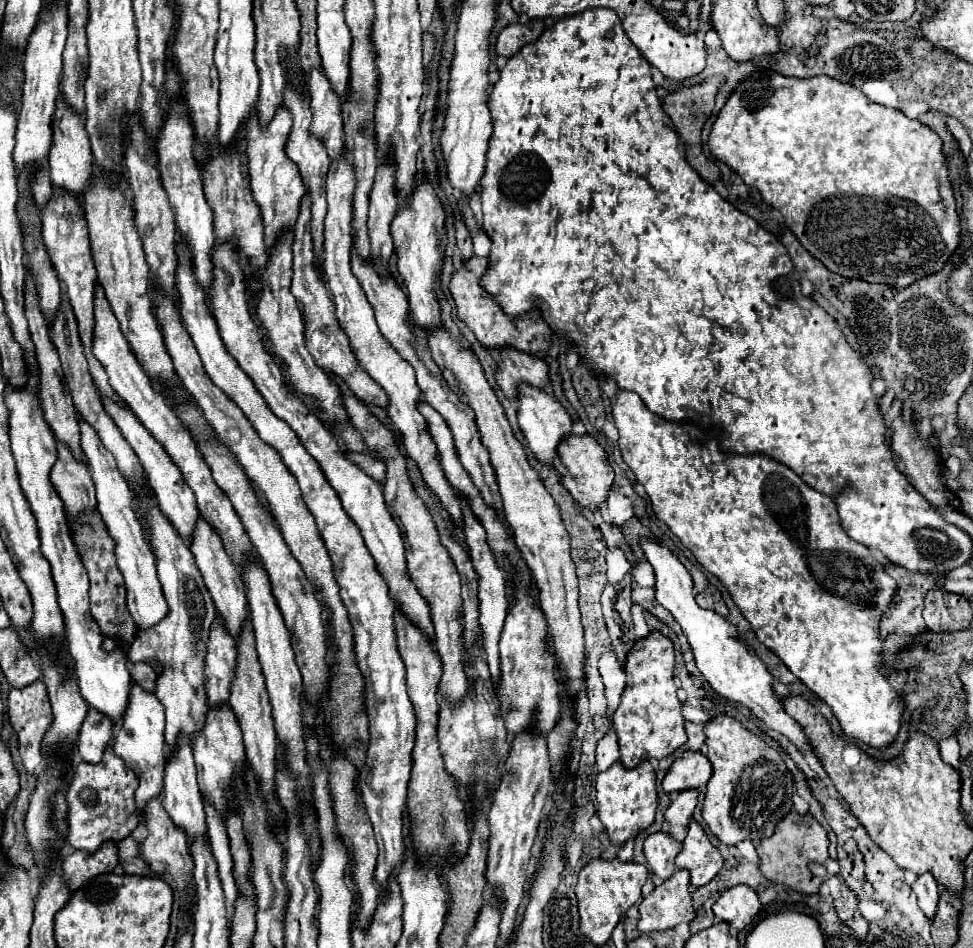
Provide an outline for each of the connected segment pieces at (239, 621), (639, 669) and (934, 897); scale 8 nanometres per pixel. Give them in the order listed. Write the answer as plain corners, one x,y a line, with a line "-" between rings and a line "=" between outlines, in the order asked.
199,516
199,520
197,520
195,532
191,536
189,550
195,556
197,568
199,568
201,576
203,576
203,580
205,580
205,586
209,588
209,594
211,594
211,598
215,602
217,612
225,620
225,626
231,632
231,636
237,638
237,634
241,632
243,622
249,616
247,596
245,596
245,584
243,584
243,578
241,578
241,570
237,570
237,566
233,564
233,560
229,558
229,554
225,554
221,538
215,534
215,530
209,526
209,522
205,522
203,516
=
651,630
645,638
637,640
627,654
625,672
627,686
621,694
621,704
613,716
613,724
619,738
621,764
633,768
649,758
665,758
687,742
685,720
681,716
681,702
673,684
673,642
659,630
=
927,872
927,874
921,874
917,878
917,882
913,884
913,892
917,894
917,900
919,900
919,908
923,910
923,914
931,920
935,910
937,910
937,900
939,900
939,886
937,886
937,880

